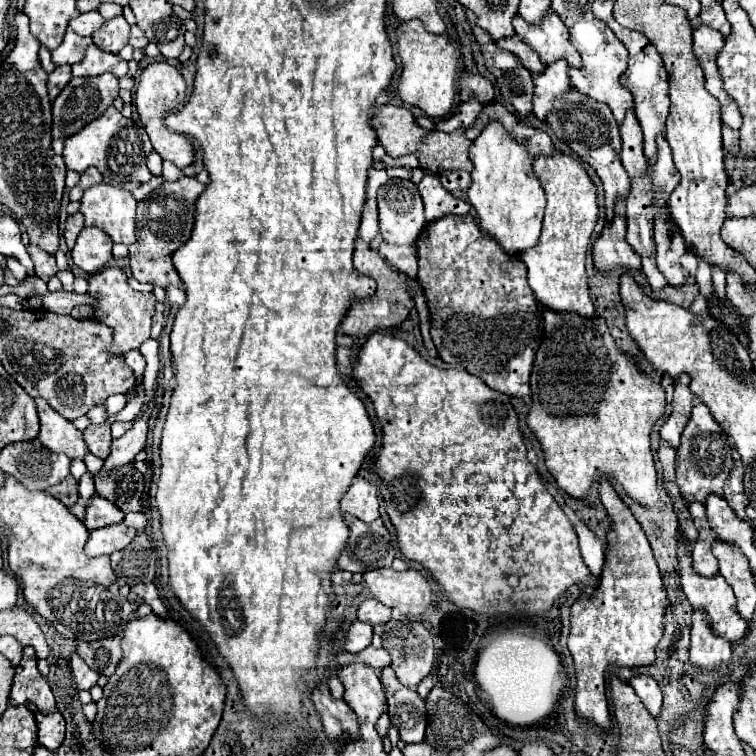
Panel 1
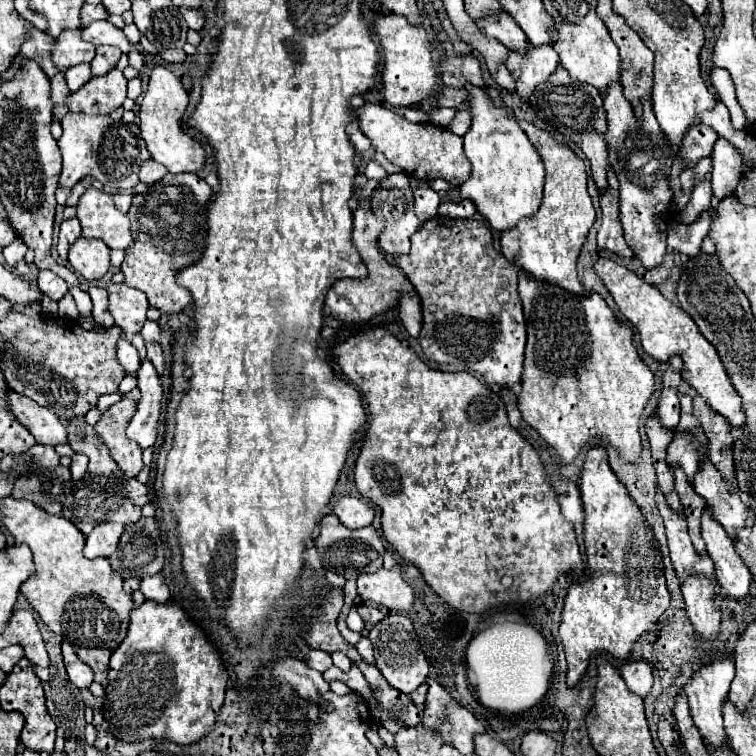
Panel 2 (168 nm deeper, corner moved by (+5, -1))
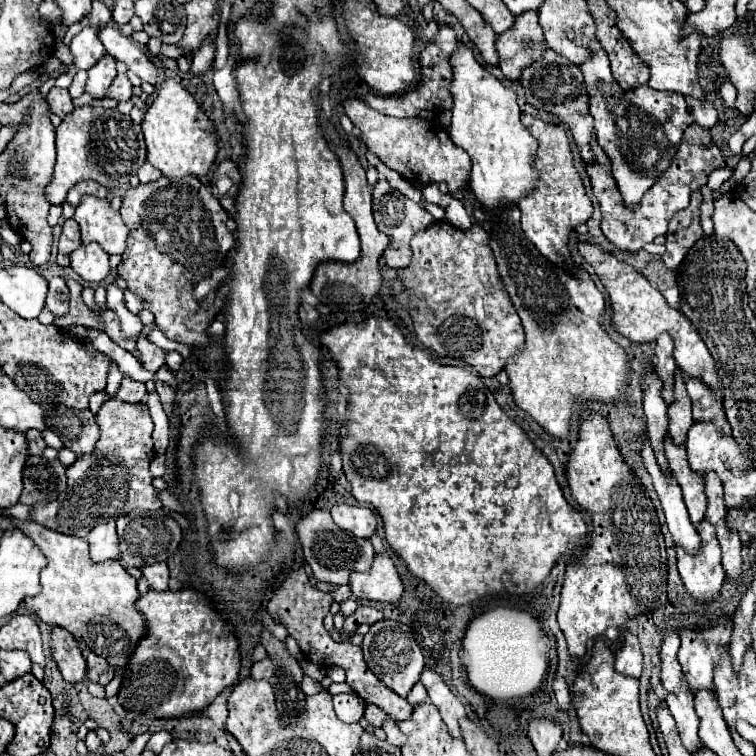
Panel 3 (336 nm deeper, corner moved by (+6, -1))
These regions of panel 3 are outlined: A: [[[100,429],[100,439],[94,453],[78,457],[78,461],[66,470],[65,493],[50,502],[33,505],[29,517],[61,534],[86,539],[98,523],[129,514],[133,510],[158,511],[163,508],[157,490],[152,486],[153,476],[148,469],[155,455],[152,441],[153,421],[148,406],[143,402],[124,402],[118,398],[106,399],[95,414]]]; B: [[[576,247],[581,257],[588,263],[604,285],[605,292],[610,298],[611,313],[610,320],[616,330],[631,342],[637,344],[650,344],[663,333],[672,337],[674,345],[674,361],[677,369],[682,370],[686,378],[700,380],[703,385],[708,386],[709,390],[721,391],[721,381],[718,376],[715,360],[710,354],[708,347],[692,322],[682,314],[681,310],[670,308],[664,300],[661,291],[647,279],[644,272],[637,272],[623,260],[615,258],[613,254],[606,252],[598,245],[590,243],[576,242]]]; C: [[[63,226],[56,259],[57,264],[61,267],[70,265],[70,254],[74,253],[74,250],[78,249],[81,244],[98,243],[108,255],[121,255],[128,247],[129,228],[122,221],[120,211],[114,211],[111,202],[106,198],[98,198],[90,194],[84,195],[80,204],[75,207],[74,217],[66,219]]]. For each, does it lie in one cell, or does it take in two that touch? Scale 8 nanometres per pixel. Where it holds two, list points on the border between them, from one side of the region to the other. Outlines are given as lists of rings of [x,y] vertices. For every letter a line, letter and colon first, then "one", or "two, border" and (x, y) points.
A: one
B: one
C: two, border (73, 218), (77, 223), (82, 243)

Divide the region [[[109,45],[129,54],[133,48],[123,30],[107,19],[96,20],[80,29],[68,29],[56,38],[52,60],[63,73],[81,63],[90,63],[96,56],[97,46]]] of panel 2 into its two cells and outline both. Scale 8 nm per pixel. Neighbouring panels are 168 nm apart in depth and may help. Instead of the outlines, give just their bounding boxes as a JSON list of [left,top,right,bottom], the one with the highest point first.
[[81,19,133,54],[52,29,97,73]]

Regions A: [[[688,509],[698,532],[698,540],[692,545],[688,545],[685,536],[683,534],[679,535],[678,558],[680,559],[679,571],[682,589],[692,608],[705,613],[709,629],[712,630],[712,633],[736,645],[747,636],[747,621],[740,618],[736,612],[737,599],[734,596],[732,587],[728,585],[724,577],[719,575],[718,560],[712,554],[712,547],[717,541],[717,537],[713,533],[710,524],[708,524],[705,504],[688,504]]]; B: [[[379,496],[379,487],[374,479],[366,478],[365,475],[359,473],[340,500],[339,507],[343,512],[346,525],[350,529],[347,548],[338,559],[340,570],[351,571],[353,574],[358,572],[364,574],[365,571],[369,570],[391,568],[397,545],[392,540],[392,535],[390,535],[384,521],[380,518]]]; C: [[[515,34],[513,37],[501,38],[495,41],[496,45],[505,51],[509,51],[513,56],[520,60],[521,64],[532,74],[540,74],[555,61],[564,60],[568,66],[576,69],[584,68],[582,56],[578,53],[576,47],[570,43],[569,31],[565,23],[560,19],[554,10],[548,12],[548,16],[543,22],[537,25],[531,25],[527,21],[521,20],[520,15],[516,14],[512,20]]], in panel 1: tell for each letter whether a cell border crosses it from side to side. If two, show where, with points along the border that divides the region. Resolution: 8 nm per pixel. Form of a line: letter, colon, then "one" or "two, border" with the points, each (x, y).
A: two, border (690, 545), (692, 567), (701, 575), (707, 577), (718, 574)
B: two, border (343, 514), (351, 514), (368, 523), (379, 518)
C: two, border (515, 34), (537, 54), (537, 57), (544, 66)

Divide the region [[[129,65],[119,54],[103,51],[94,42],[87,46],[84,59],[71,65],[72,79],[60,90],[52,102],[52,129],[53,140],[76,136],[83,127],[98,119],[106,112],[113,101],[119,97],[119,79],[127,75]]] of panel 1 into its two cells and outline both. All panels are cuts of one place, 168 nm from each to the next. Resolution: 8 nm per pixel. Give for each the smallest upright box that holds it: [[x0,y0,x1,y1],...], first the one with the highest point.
[[71,42,129,78],[51,73,119,140]]

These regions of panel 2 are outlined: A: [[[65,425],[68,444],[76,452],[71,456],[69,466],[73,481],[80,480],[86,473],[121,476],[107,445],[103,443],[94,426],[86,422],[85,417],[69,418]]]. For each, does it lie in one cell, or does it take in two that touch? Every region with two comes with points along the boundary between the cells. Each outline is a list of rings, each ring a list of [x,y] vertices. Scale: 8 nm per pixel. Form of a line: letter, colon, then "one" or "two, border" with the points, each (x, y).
A: two, border (76, 453), (82, 453), (87, 458), (88, 472)

